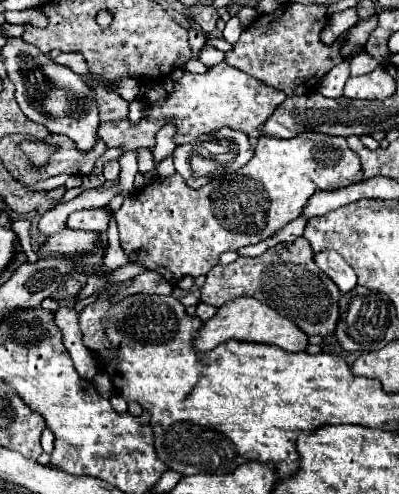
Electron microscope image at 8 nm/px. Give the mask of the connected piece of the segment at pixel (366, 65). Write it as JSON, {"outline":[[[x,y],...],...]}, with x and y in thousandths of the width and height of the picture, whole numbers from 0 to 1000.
{"outline":[[[900,105],[895,113],[880,117],[875,134],[880,134],[880,154],[910,154],[935,146],[935,138],[945,138],[950,126],[940,126],[920,105]]]}

